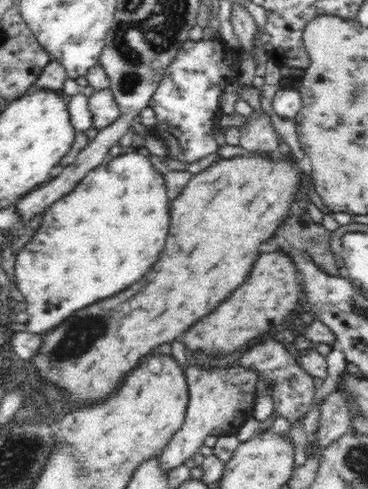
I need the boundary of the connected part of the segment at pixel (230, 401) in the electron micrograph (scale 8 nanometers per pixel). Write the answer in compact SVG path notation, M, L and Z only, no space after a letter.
M201 366L186 368L185 382L188 383L189 399L182 428L166 444L159 454L159 467L163 472L182 466L188 458L204 446L208 436L234 433L253 414L256 395L260 392L259 374L246 371L242 366L206 370Z

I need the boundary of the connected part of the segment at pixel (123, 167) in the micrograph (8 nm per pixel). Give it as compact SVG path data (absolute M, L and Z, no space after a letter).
M128 152L108 158L70 194L51 204L42 214L40 228L16 254L15 282L26 301L28 321L2 328L44 335L76 311L138 282L158 260L169 236L165 182L149 158Z

